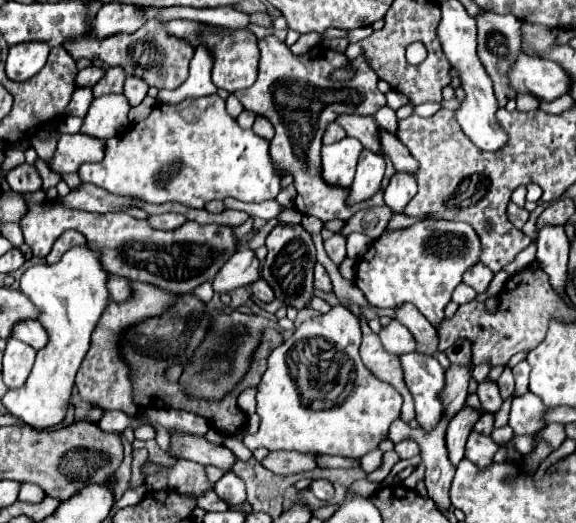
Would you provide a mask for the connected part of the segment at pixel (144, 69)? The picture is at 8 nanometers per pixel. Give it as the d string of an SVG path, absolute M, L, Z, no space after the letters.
M147 20L137 32L133 34L117 34L107 40L75 40L75 42L65 42L63 44L69 54L79 60L79 58L99 58L107 66L117 66L121 64L127 72L127 76L141 76L147 84L155 88L177 88L187 80L189 72L189 60L193 58L195 48L187 44L185 40L167 34L161 26L159 20Z

